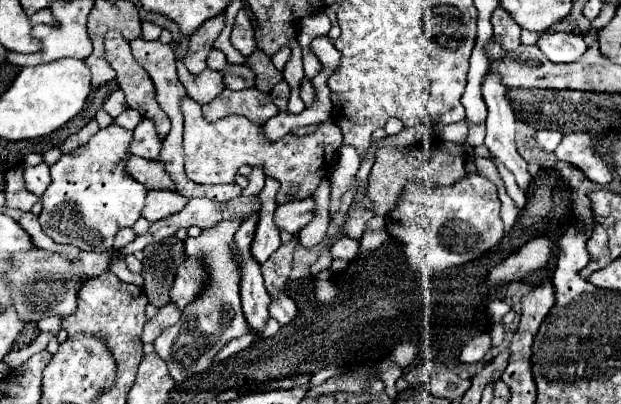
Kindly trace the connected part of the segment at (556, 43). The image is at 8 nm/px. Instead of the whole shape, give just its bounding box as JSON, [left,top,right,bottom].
[538,32,588,64]

